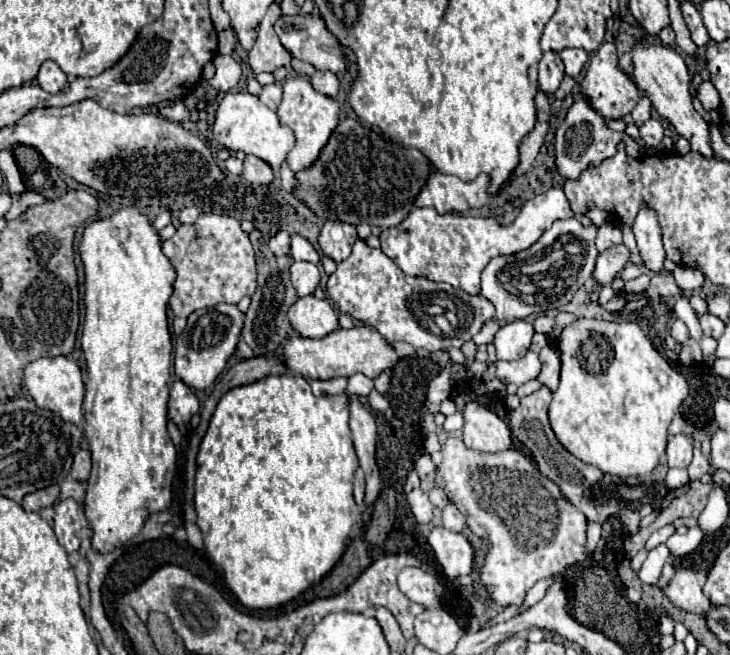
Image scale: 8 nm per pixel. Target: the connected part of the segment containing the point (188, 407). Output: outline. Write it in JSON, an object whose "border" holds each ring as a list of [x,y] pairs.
{"border":[[[176,379],[168,395],[168,419],[172,419],[176,425],[184,425],[192,419],[194,413],[198,413],[198,399],[194,391]]]}

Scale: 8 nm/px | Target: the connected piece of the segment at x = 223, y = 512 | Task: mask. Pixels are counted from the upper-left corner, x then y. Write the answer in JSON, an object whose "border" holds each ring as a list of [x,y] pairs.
{"border":[[[292,373],[266,375],[260,381],[230,389],[220,399],[220,403],[210,419],[208,431],[200,443],[200,451],[198,451],[194,509],[198,513],[196,525],[202,531],[204,547],[208,549],[210,557],[222,567],[227,587],[240,599],[242,605],[246,605],[250,609],[280,607],[280,605],[296,599],[311,585],[319,583],[342,558],[350,529],[354,529],[354,526],[361,520],[361,515],[358,515],[358,507],[352,497],[352,481],[354,481],[354,471],[358,469],[359,462],[356,453],[354,453],[354,447],[352,447],[352,433],[348,427],[348,417],[350,417],[350,413],[348,413],[348,397],[346,395],[316,397],[310,389],[310,383],[302,375],[292,375]]]}

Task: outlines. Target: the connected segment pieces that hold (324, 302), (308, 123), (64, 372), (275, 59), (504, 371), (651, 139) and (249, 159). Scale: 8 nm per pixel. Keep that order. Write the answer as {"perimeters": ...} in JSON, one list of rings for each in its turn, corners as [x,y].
{"perimeters":[[[[314,295],[300,297],[290,309],[288,319],[292,327],[310,339],[320,339],[338,329],[338,313],[328,299],[316,299]]],[[[292,75],[284,81],[284,97],[282,97],[282,103],[278,105],[276,113],[278,113],[280,123],[290,127],[296,137],[292,151],[288,151],[286,163],[290,165],[292,171],[302,171],[316,161],[316,157],[320,155],[320,149],[328,143],[328,137],[332,135],[334,127],[338,125],[340,107],[336,103],[336,99],[314,91],[314,87],[310,85],[308,79]]],[[[44,357],[32,361],[24,371],[24,385],[32,395],[34,403],[40,409],[60,415],[68,423],[82,421],[82,399],[84,399],[84,381],[80,367],[70,357]]],[[[274,1],[272,7],[268,7],[268,13],[264,21],[260,23],[258,39],[252,51],[248,53],[248,63],[252,71],[258,73],[272,73],[278,67],[290,67],[290,53],[282,47],[278,35],[274,33],[274,21],[280,17],[280,3]]],[[[528,351],[516,361],[496,361],[496,377],[502,383],[522,385],[530,379],[536,379],[540,373],[540,359],[536,353]]],[[[656,117],[648,119],[648,123],[642,123],[640,125],[640,139],[644,141],[646,147],[656,149],[658,143],[664,139],[664,127],[662,127],[662,123]]],[[[246,155],[244,159],[244,177],[250,183],[272,183],[274,179],[274,169],[268,167],[268,163],[264,163],[260,157],[256,155]]]]}

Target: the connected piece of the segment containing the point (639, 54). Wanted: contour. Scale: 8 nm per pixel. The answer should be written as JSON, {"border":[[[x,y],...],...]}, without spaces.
{"border":[[[638,43],[632,49],[632,63],[634,63],[632,79],[638,85],[638,89],[642,89],[650,97],[650,101],[656,107],[658,115],[668,119],[676,127],[678,135],[688,139],[692,151],[696,151],[696,153],[700,153],[708,159],[714,157],[708,123],[700,117],[700,113],[692,105],[690,75],[688,75],[688,67],[686,67],[684,59],[670,47],[652,45],[652,43]]]}

